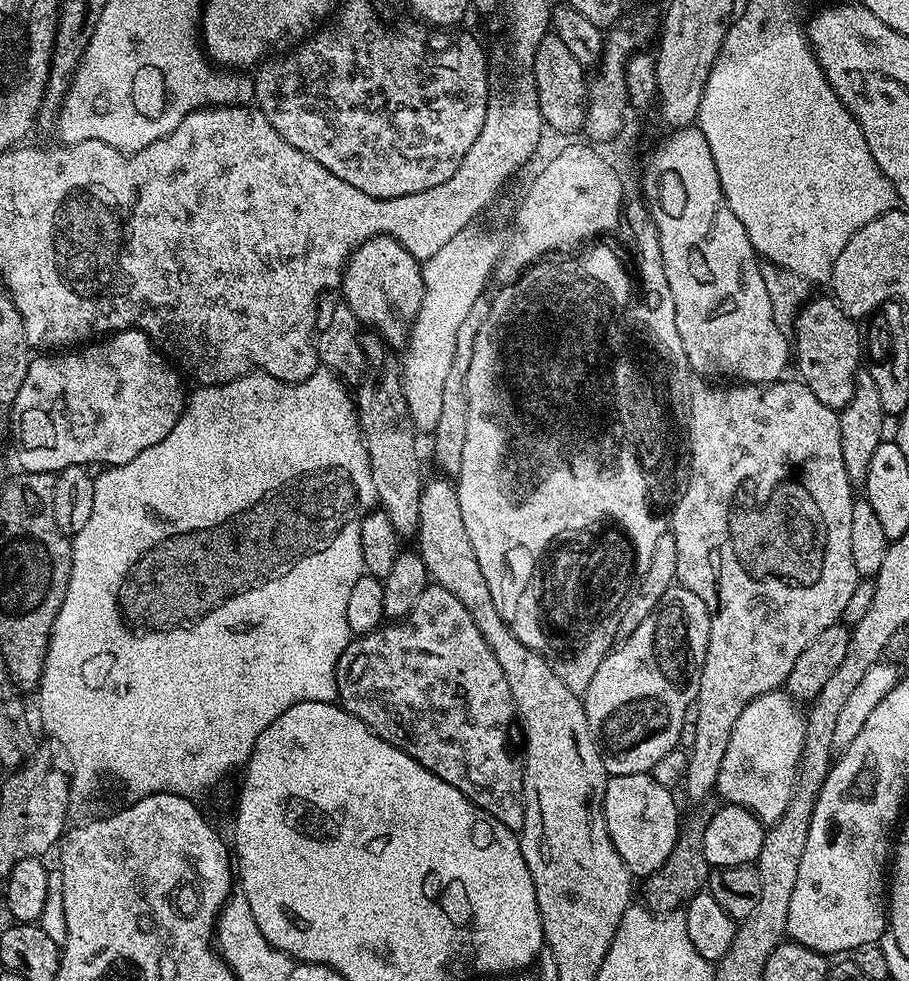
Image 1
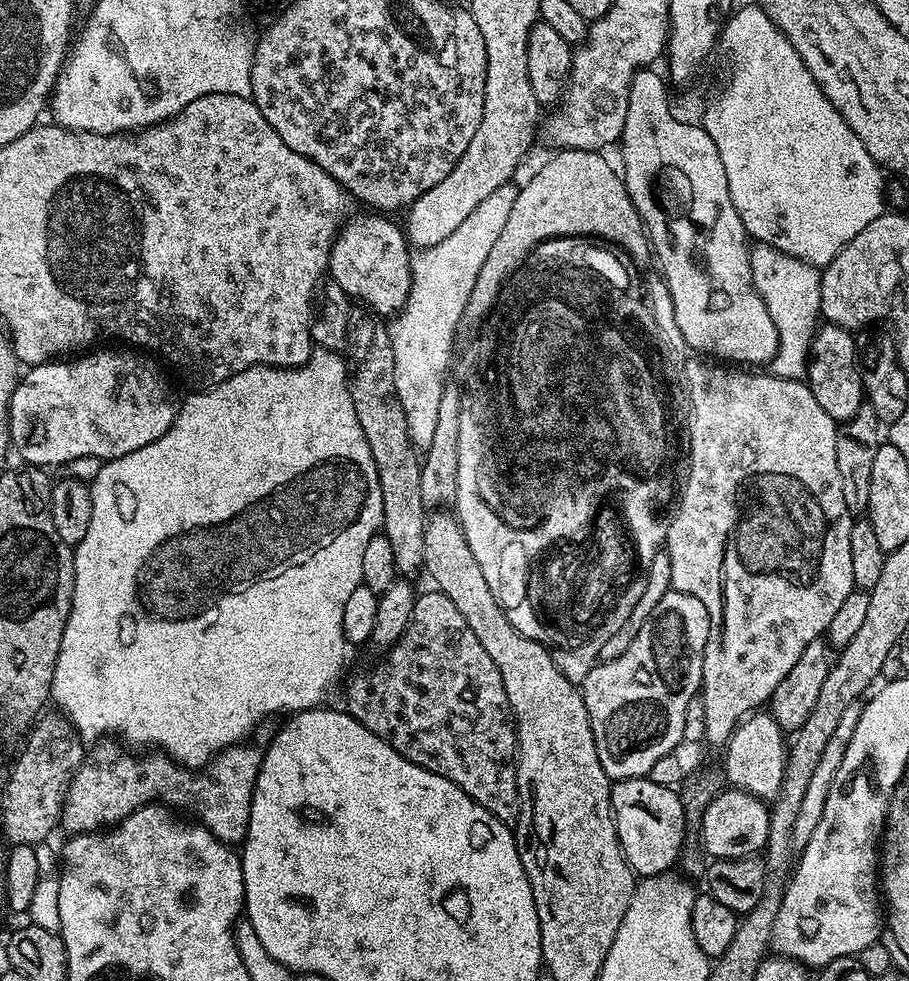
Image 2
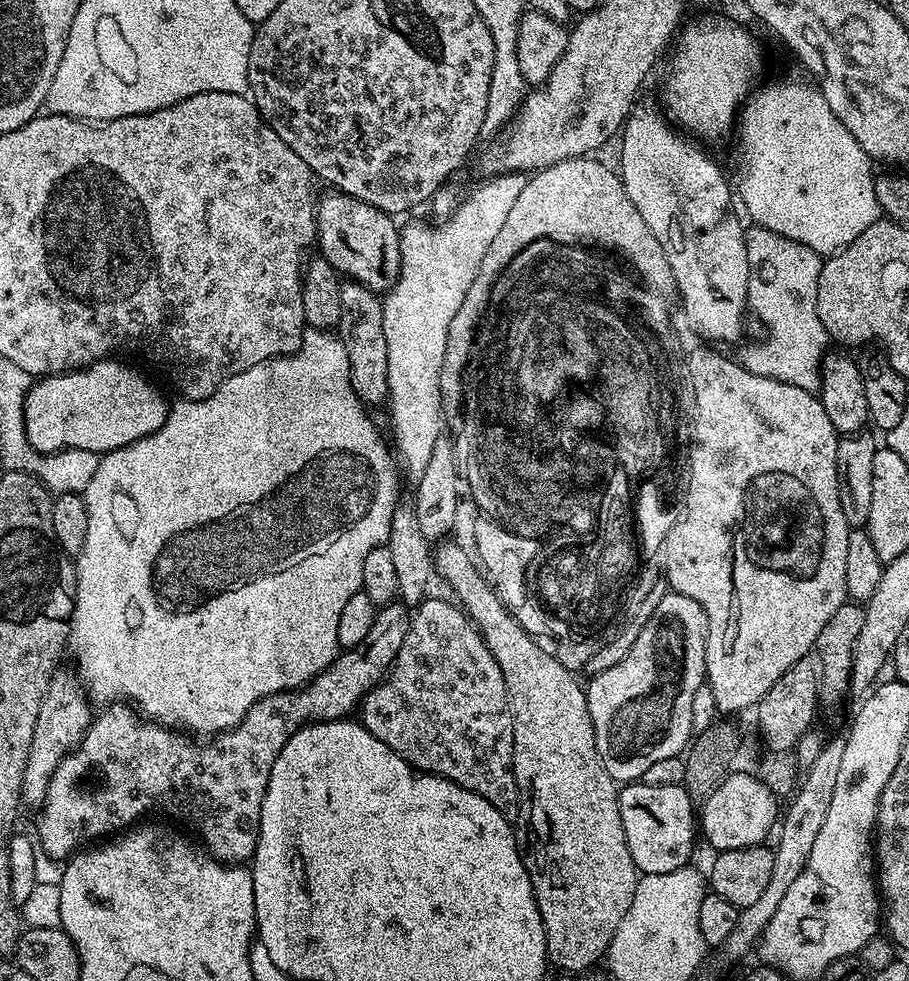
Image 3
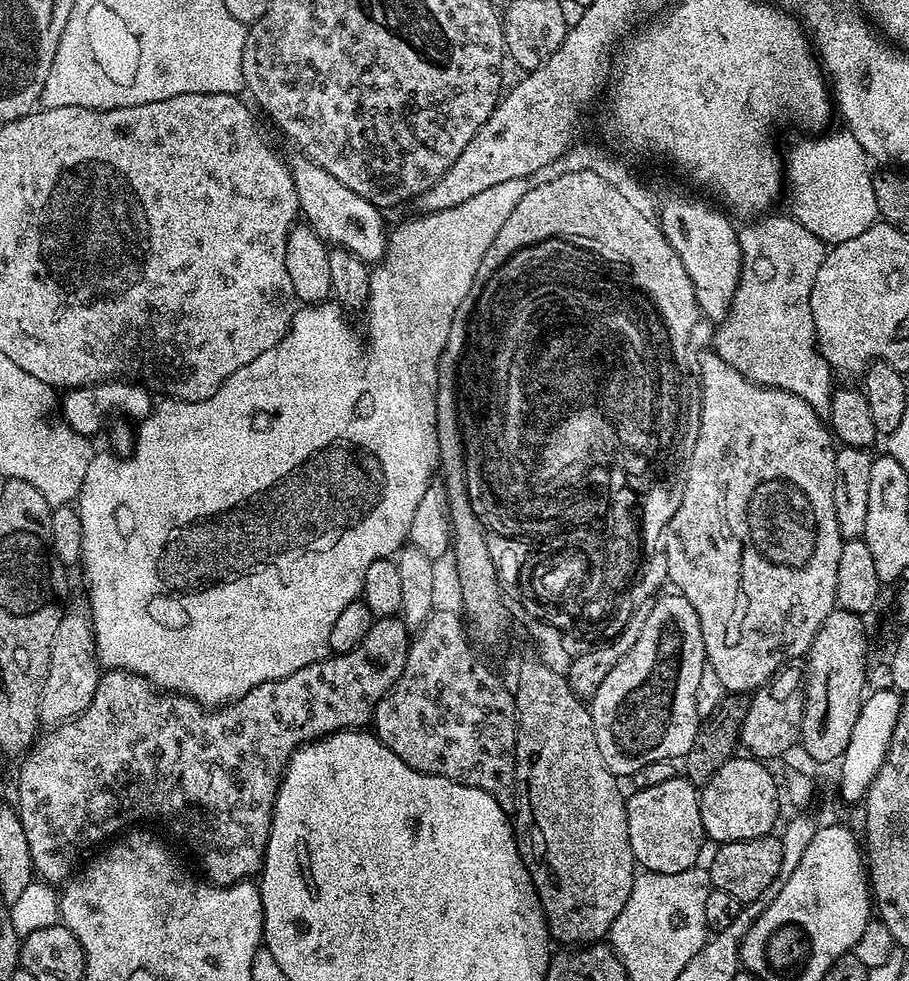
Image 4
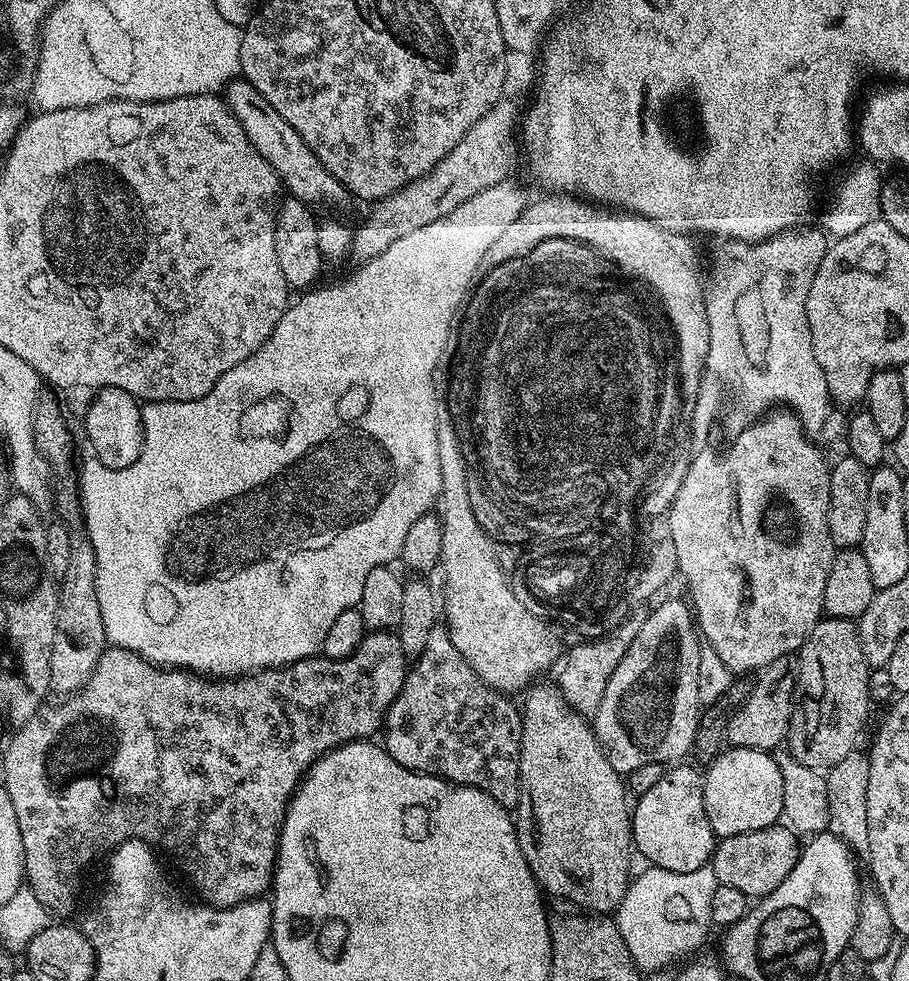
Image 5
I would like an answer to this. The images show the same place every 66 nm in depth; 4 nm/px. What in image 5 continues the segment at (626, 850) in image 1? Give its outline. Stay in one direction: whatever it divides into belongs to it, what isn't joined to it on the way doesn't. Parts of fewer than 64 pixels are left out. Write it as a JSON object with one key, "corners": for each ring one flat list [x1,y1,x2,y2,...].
{"corners":[[688,765,672,766,665,771,662,778,650,790,639,793,635,797,634,807,631,809,632,842,637,853,640,852,648,859,647,863,654,868,674,870,675,872,689,872,705,867,711,861,712,851,716,848,718,837,712,833,710,822,706,818,704,805,704,777]]}

